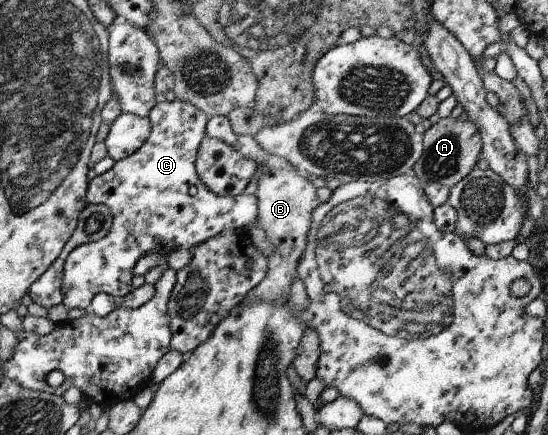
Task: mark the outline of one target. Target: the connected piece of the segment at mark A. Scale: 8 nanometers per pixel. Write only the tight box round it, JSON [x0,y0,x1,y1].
[410,119,482,188]

